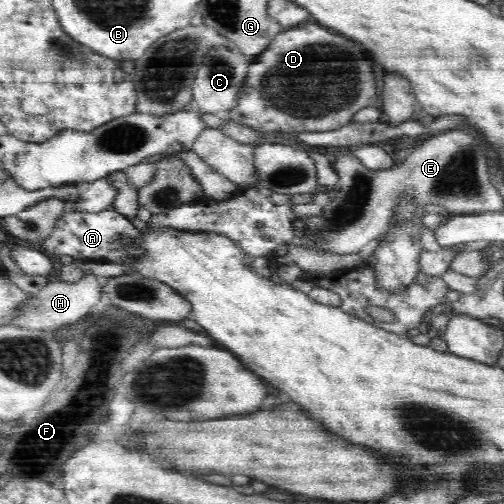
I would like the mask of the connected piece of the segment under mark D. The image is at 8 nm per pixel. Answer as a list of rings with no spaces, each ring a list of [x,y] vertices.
[[[318,24],[290,27],[278,33],[271,45],[252,59],[247,82],[249,89],[246,89],[239,105],[227,112],[225,117],[228,121],[252,128],[263,135],[286,132],[283,136],[293,136],[298,132],[336,130],[354,123],[352,118],[356,112],[360,112],[364,107],[372,107],[378,100],[370,58],[362,50],[358,50],[352,40],[332,34],[328,28],[322,28]]]

